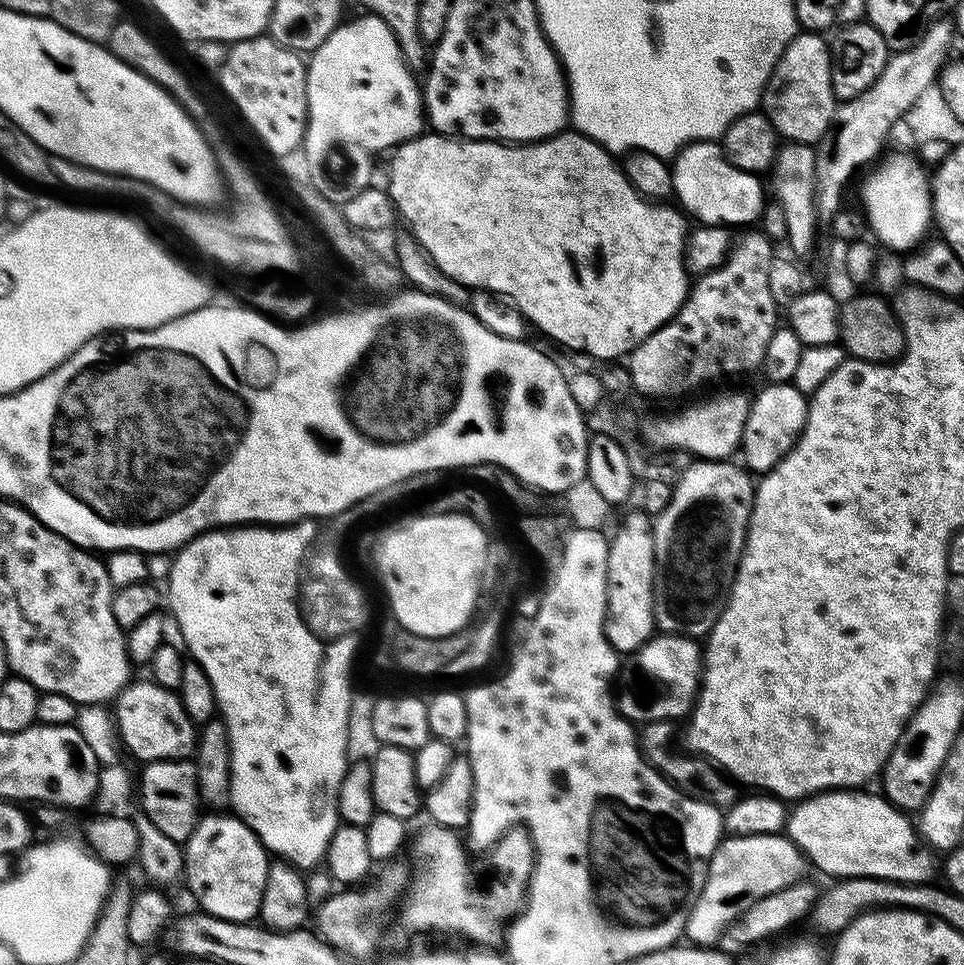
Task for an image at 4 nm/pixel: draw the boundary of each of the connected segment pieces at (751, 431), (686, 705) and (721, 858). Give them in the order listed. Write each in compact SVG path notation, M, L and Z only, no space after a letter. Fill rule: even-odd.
M792 382L769 383L767 387L756 397L751 397L746 426L740 439L739 451L744 452L743 467L752 474L770 471L796 445L808 417L808 400L805 393L800 392Z
M679 634L653 635L631 653L630 660L632 665L628 668L624 689L618 692L618 707L627 720L675 722L679 716L687 717L691 713L700 694L704 670L702 648L693 637Z
M777 834L775 836L728 836L727 838L721 839L720 845L716 847L715 854L712 855L711 860L708 862L708 877L704 883L704 889L700 892L700 899L696 900L694 906L691 908L691 913L688 915L688 922L685 928L685 935L687 936L687 939L690 938L691 940L689 941L696 946L711 947L717 945L718 938L720 936L722 938L725 935L728 925L732 924L733 921L735 921L741 914L741 912L743 912L746 901L749 898L752 900L760 900L766 894L774 894L778 890L782 890L794 882L805 879L806 872L804 872L804 868L806 869L806 857L804 853L801 852L800 848L795 844L794 841L788 839L787 835Z

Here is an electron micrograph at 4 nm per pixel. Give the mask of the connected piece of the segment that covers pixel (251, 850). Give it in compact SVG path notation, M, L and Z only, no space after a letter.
M201 815L196 822L196 828L190 838L183 845L184 870L183 875L188 878L188 888L196 895L201 909L223 920L233 920L239 924L255 921L261 915L260 903L266 886L266 874L270 863L269 853L262 841L240 819L239 815L207 816Z

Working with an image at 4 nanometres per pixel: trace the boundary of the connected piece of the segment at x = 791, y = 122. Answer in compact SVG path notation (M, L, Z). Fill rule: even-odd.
M797 31L786 50L782 50L764 87L764 117L774 126L777 137L793 144L819 145L828 135L838 107L830 78L832 53L829 41L824 39L823 35L814 32Z

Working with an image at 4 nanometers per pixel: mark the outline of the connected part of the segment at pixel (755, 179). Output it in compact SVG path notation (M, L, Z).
M695 140L676 153L671 161L674 196L679 207L693 221L700 224L752 226L764 214L766 188L760 185L761 177L755 172L743 172L724 157L724 149L711 140Z

